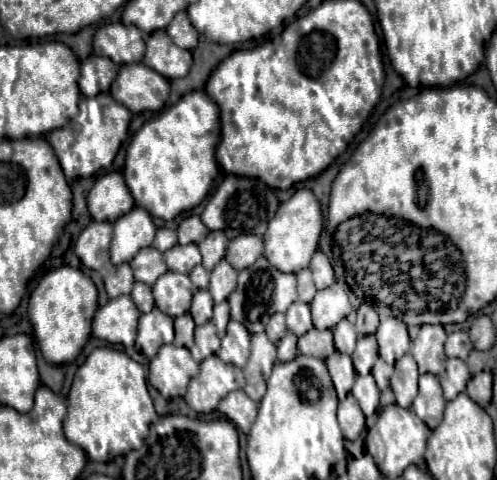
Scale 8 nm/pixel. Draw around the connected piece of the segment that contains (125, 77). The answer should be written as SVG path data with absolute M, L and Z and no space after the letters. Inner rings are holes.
M131 63L119 69L111 95L131 113L159 111L169 97L169 81L143 63Z

